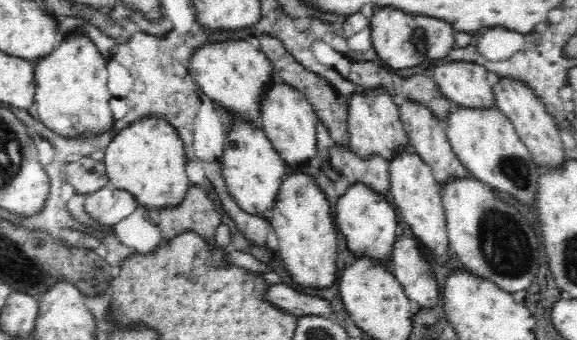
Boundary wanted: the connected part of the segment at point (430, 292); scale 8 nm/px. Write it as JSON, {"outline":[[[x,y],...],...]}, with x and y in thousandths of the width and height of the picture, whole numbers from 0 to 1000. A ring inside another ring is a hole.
{"outline":[[[698,691],[679,721],[676,756],[683,806],[690,815],[698,856],[712,879],[719,909],[747,906],[761,885],[761,844],[754,826],[754,803],[750,803],[744,762],[733,750],[735,738],[726,732],[726,718],[723,703]]]}

